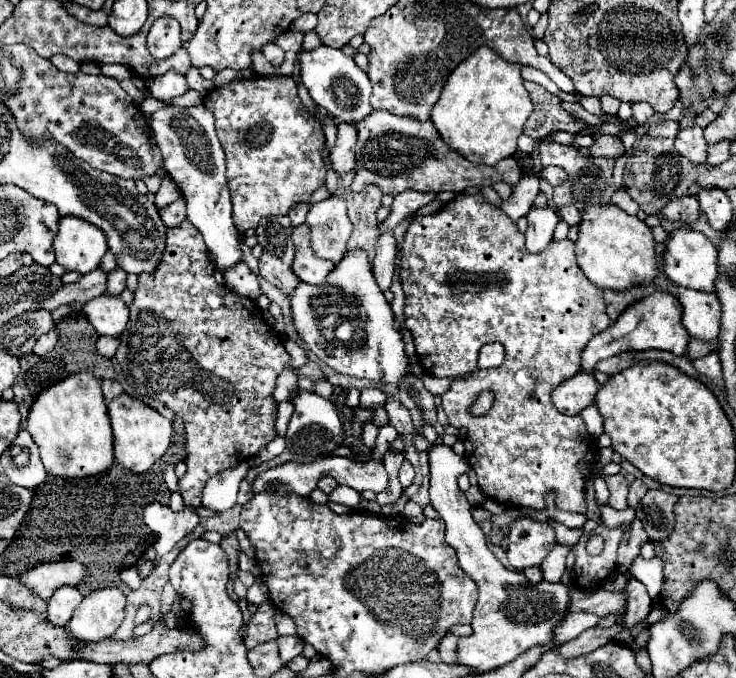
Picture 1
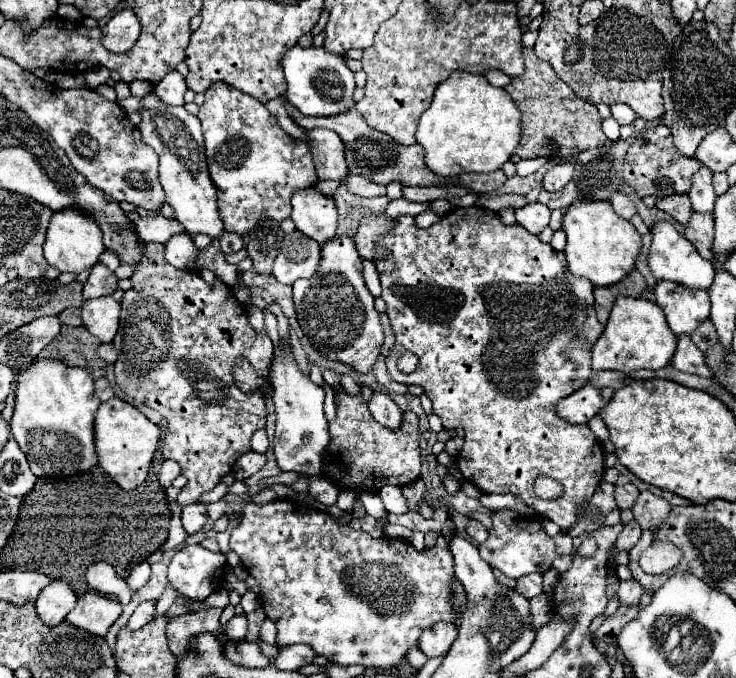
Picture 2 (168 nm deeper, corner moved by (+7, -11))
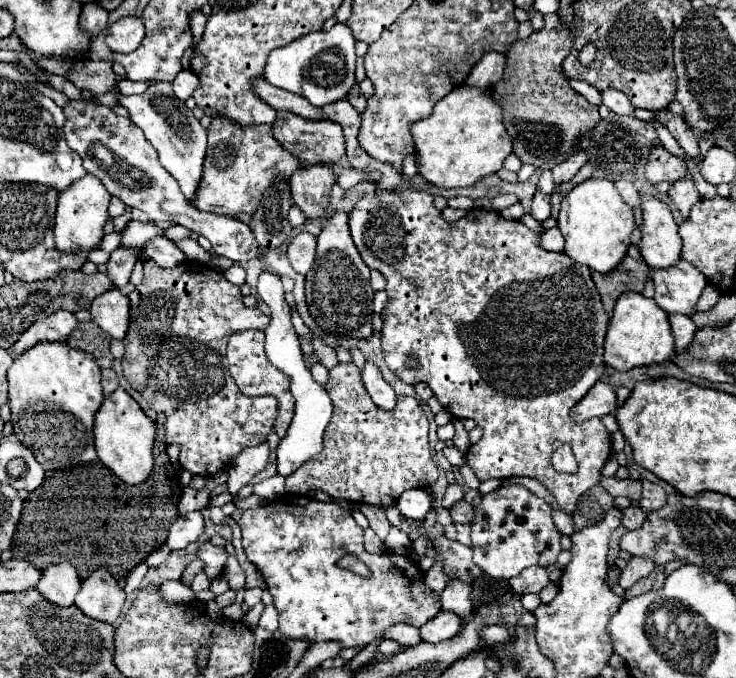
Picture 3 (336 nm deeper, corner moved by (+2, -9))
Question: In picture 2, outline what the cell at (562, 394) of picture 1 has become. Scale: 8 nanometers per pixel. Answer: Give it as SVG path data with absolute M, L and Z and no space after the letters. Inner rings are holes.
M586 384L584 388L572 392L564 400L558 400L556 414L566 422L580 424L580 422L588 422L590 418L594 418L602 406L604 402L602 402L600 390L594 388L592 384Z

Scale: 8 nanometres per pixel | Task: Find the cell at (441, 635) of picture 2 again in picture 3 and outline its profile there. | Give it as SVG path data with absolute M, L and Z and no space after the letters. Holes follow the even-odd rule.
M439 610L439 614L435 618L431 618L419 630L421 630L421 638L425 642L437 644L437 642L443 642L447 638L453 638L459 628L461 628L461 618L455 612Z

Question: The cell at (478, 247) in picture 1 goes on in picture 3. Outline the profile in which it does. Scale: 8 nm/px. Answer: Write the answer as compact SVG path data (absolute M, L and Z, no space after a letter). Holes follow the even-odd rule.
M405 188L405 190L375 190L371 194L365 194L349 212L349 232L351 238L363 258L363 262L373 268L379 270L385 280L387 280L387 294L389 294L389 302L381 312L383 318L383 330L381 330L381 348L385 354L385 364L387 368L403 382L407 384L417 384L417 382L425 382L435 398L445 406L445 410L449 410L455 418L473 418L477 422L477 426L481 426L483 438L469 446L467 454L465 454L465 462L471 466L471 470L475 472L475 476L485 482L489 478L513 478L513 476L529 476L539 480L541 484L547 486L547 490L555 496L557 504L561 510L565 512L573 512L577 506L579 496L589 490L591 486L599 484L599 474L601 468L605 464L605 460L611 454L611 434L605 430L601 420L587 420L583 424L575 422L571 418L571 408L589 392L589 388L601 378L601 374L605 372L605 362L603 362L603 340L605 340L605 332L607 332L607 324L609 324L609 316L605 314L605 308L601 304L599 292L591 280L589 268L575 264L575 272L573 272L573 260L567 254L557 254L557 252L547 252L541 248L539 240L541 236L533 230L529 230L525 224L521 224L519 220L507 220L503 218L499 212L487 212L487 210L471 210L465 218L457 220L457 222L447 222L441 216L441 210L437 210L433 206L433 196L429 192L421 192L421 190L413 190L413 188ZM415 358L417 360L417 368L409 368L407 360ZM569 444L575 460L577 460L577 472L575 474L561 474L551 466L551 454L563 446Z

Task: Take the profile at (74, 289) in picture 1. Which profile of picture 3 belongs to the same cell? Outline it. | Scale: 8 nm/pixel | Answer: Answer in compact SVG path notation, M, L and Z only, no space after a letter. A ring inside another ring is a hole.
M119 246L115 252L111 252L111 260L107 262L107 276L115 282L115 286L125 286L129 282L133 264L139 260L141 248L127 248Z

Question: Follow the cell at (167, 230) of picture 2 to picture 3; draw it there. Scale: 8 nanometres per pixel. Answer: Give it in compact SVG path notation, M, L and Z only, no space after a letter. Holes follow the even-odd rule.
M111 232L111 234L105 234L105 238L101 240L101 250L105 250L105 252L113 252L117 246L121 244L121 234L117 234L117 232Z

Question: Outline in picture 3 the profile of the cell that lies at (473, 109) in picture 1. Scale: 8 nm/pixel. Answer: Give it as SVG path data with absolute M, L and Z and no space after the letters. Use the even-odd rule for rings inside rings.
M457 86L457 90L451 90L437 106L433 108L433 114L429 118L423 118L421 122L415 122L411 126L413 140L415 140L415 152L419 156L419 168L417 174L437 186L437 188L459 188L459 186L473 186L481 178L495 174L503 168L503 160L511 154L511 138L507 136L507 130L503 126L503 110L499 104L493 102L491 94L483 88L471 88L471 86Z

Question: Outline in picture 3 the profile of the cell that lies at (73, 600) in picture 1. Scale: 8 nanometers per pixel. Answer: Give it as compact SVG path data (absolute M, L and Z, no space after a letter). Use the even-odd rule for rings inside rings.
M57 562L43 570L37 590L43 594L43 598L57 606L73 606L79 586L81 580L77 576L77 570L69 566L69 562Z

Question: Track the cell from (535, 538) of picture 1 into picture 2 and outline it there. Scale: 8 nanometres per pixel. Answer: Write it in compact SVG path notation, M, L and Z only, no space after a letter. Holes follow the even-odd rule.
M512 510L492 512L492 530L484 544L478 544L480 556L494 568L502 570L508 578L520 578L532 572L544 572L556 558L556 546L552 538L542 530L534 516L522 516Z

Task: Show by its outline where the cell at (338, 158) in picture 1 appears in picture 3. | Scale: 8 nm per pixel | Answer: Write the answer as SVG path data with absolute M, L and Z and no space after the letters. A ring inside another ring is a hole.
M277 112L277 118L271 126L273 126L273 136L277 138L277 142L305 164L321 162L321 164L331 166L331 164L337 164L341 160L341 156L345 154L345 138L343 138L343 130L341 130L341 126L337 126L337 122L307 120L297 114Z

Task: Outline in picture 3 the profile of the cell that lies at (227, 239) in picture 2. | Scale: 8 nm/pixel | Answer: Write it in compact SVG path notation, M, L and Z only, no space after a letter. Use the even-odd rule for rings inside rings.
M79 100L69 102L63 112L67 116L65 138L69 148L83 158L83 168L95 174L111 196L121 198L129 208L143 210L153 222L171 220L205 236L213 244L213 254L217 256L227 256L239 264L259 256L257 240L253 238L253 232L247 224L233 216L199 212L187 202L177 186L177 180L161 166L157 150L153 150L153 146L129 118L117 116L107 106Z

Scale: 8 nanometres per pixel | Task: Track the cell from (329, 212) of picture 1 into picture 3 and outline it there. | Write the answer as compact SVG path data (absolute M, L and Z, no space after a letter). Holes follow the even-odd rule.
M303 166L289 178L293 202L305 212L307 218L319 218L325 214L335 174L329 166Z

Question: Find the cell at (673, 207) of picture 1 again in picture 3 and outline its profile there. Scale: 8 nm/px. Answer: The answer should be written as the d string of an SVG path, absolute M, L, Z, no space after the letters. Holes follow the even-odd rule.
M687 176L687 178L681 178L681 182L673 182L671 188L669 188L669 198L675 202L675 206L681 210L683 218L689 216L689 210L691 206L701 198L699 192L697 192L697 186L695 182Z

